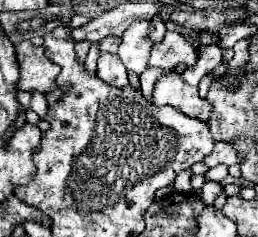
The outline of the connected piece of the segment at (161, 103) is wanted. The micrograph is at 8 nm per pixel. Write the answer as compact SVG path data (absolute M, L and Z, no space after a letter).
M176 74L160 78L154 86L154 104L158 108L172 106L178 112L184 112L186 116L192 116L196 120L208 122L212 116L212 106L206 98L200 98L198 88L186 84Z

